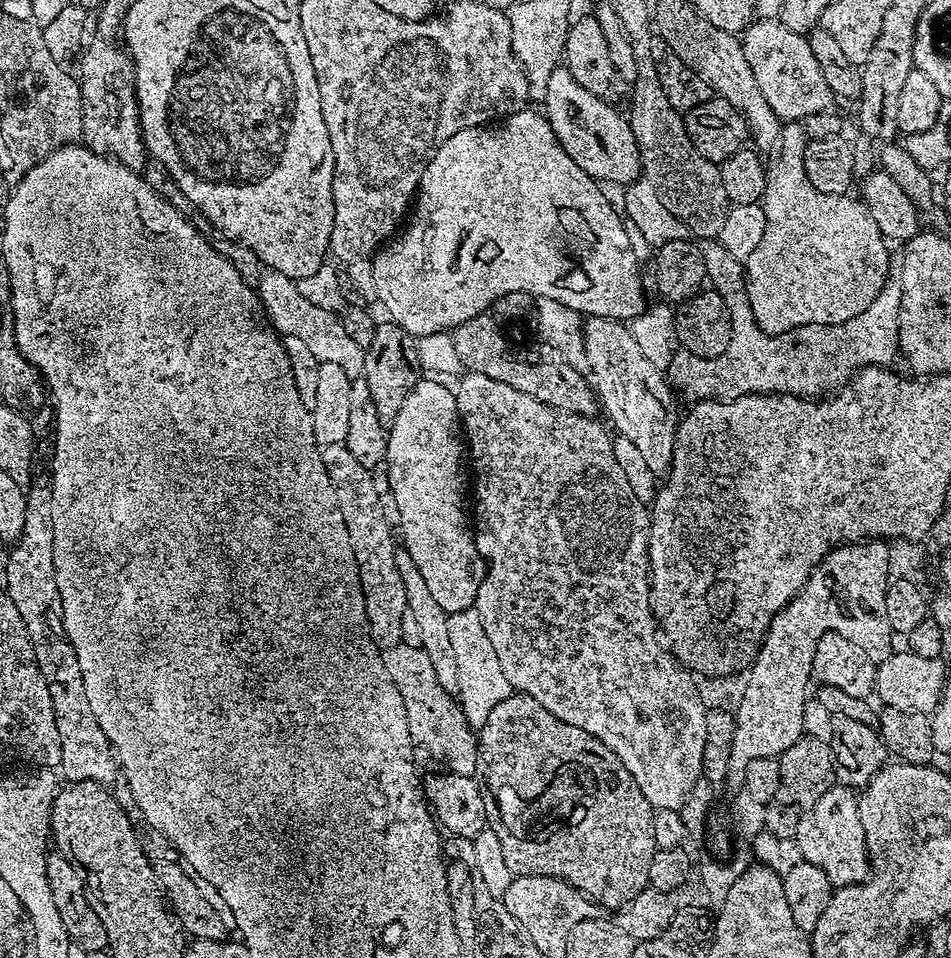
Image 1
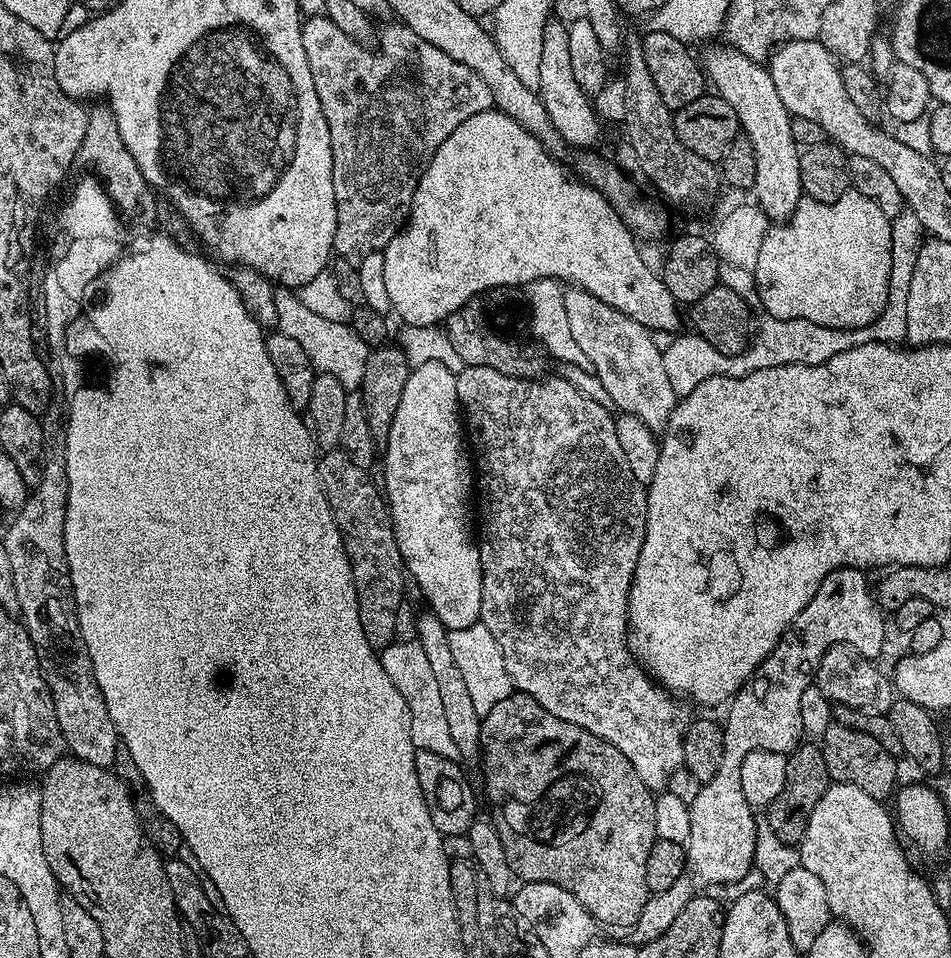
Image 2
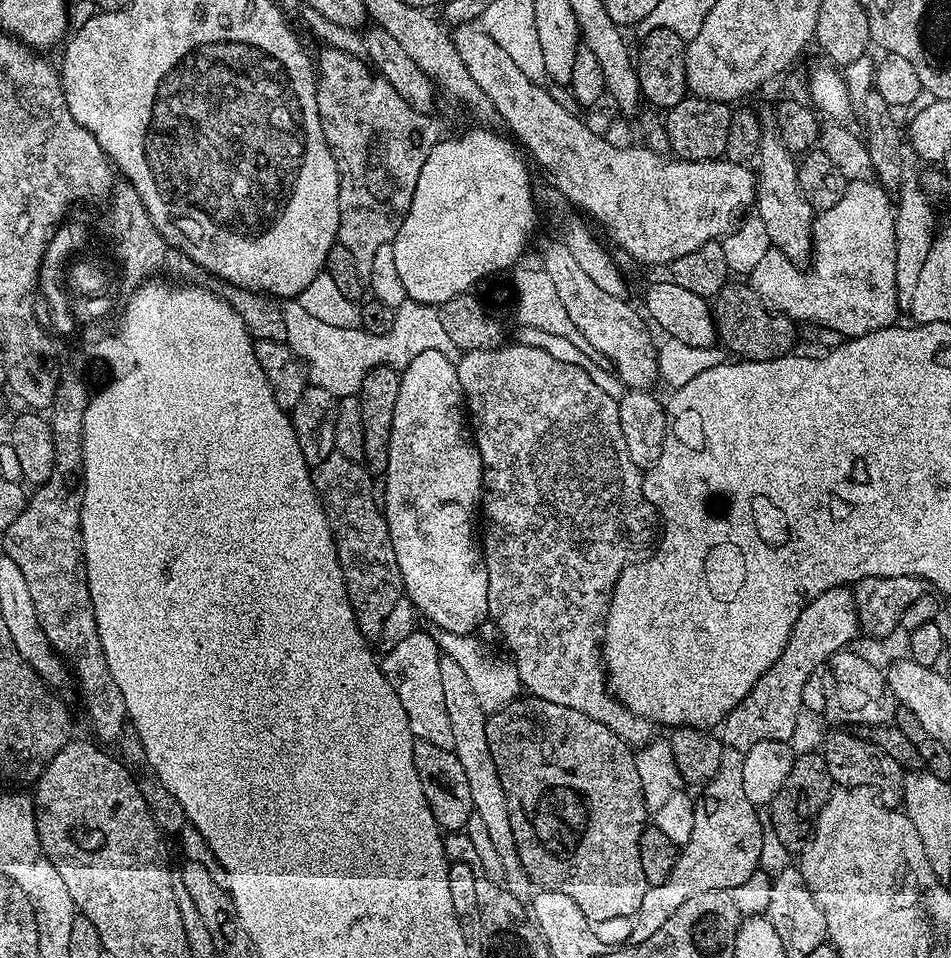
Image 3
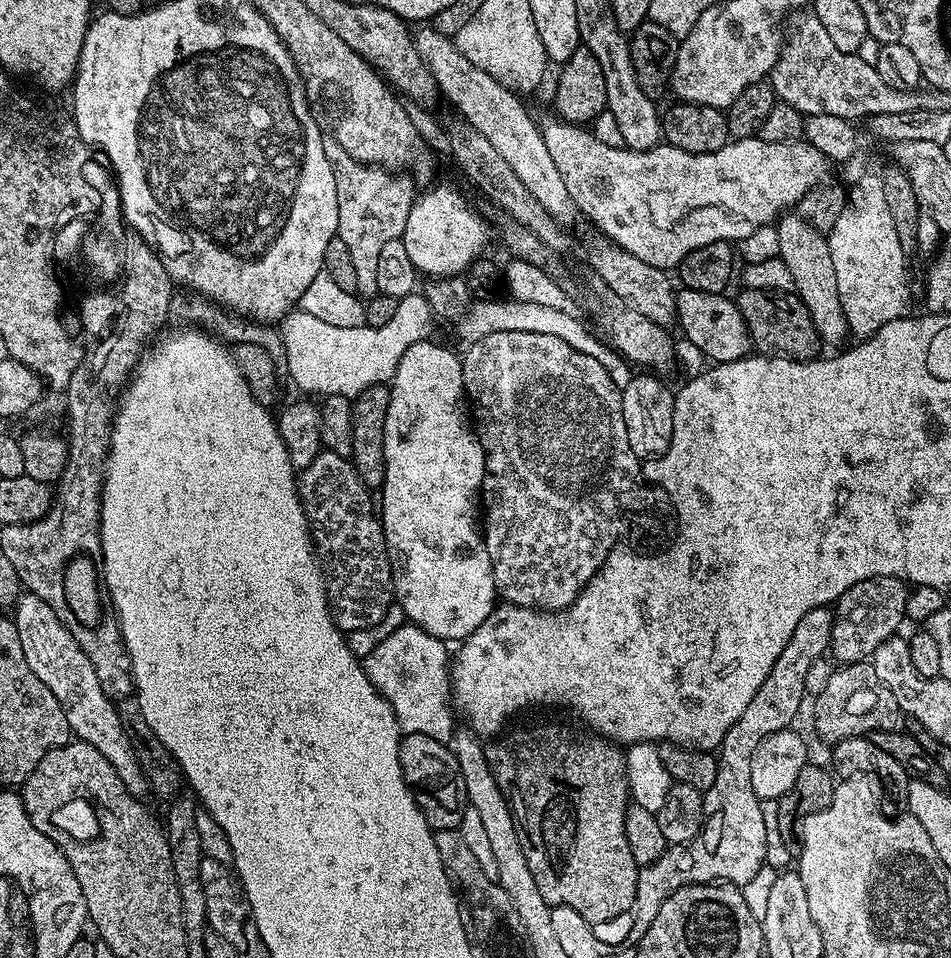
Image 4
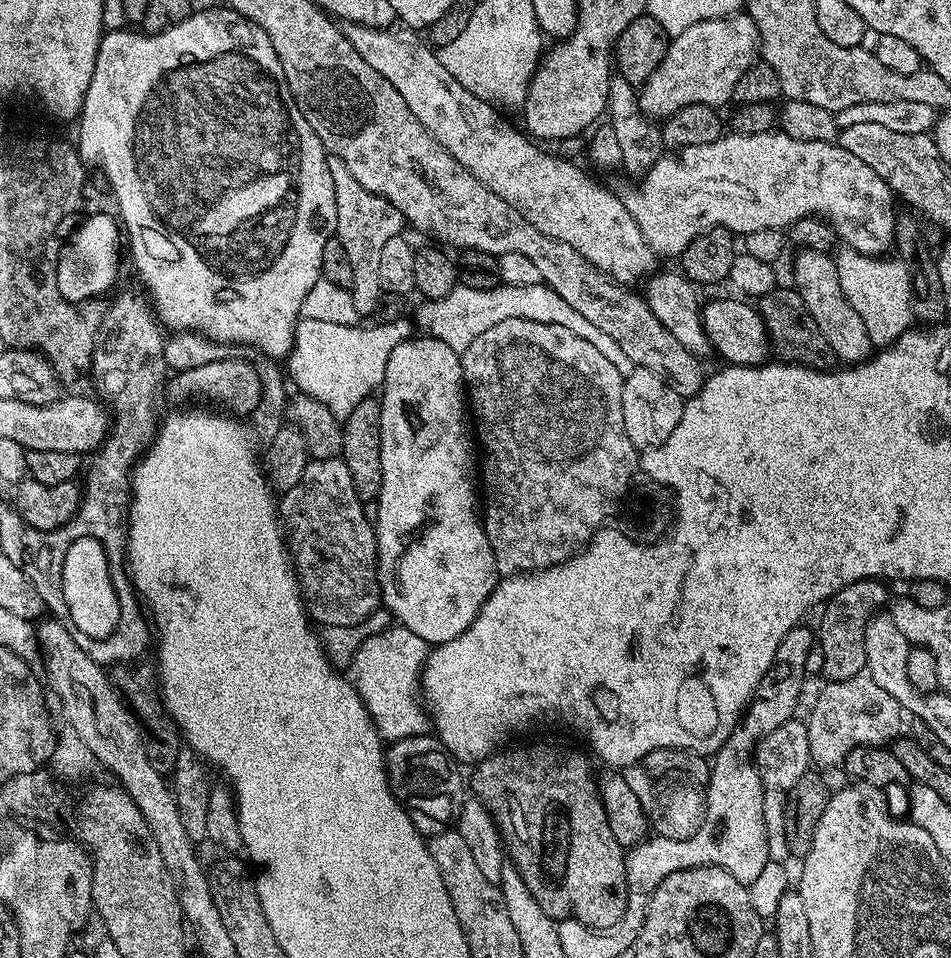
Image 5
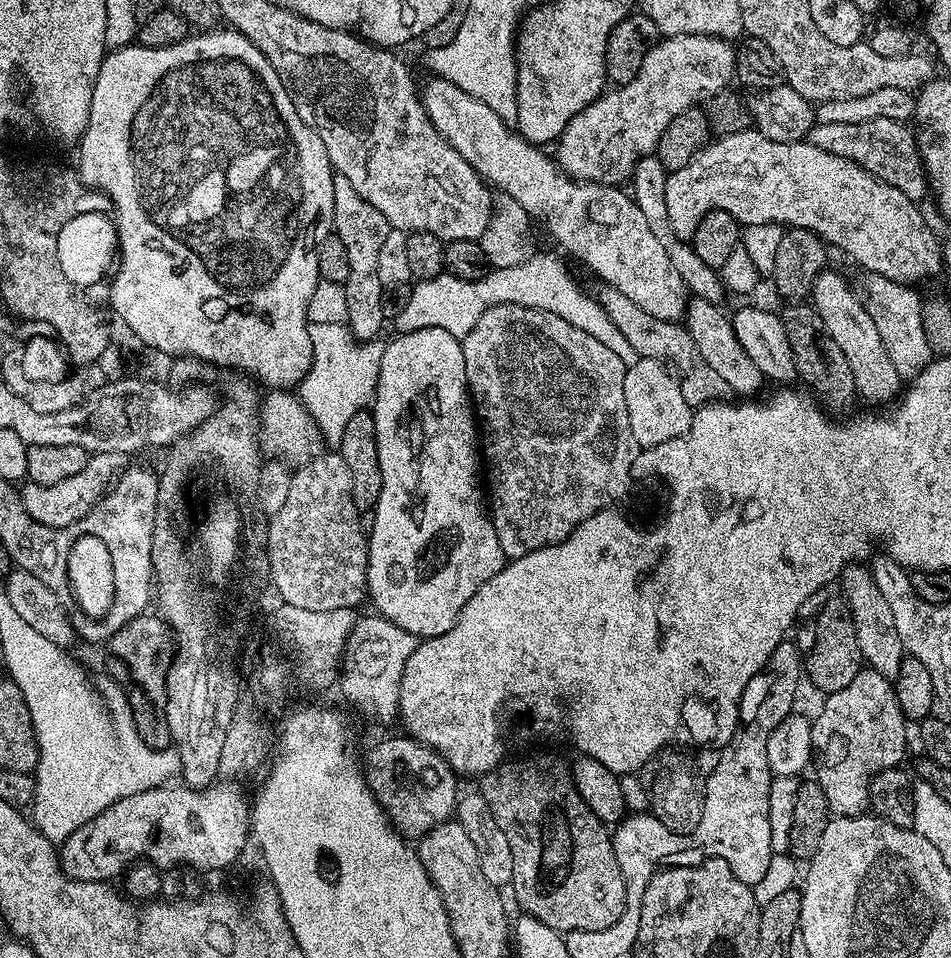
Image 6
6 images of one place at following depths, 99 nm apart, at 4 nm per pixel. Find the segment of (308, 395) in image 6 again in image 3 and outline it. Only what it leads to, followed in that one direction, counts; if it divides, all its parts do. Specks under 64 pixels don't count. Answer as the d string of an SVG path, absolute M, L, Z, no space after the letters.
M405 299L396 309L394 326L390 326L386 334L370 334L361 327L343 328L318 322L318 318L302 310L299 302L285 303L282 309L286 324L285 341L304 365L307 379L322 386L322 390L330 390L330 394L337 398L357 395L362 386L362 378L366 378L370 369L380 364L402 370L414 362L422 350L438 350L438 354L446 354L446 358L454 362L462 355L460 348L454 346L454 341L442 327L439 307L431 304L419 304Z

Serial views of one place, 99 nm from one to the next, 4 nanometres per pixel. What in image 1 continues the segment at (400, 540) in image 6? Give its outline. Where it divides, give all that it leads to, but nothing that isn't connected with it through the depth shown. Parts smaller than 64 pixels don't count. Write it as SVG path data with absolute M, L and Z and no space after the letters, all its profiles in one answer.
M436 378L417 379L414 390L410 390L410 395L398 410L398 418L394 418L394 422L387 429L386 475L390 500L396 503L396 512L400 515L398 536L402 541L402 547L408 551L410 558L414 558L414 566L418 566L418 571L421 572L427 588L434 593L438 606L442 606L442 610L451 614L475 605L478 586L482 586L486 565L480 556L480 551L476 548L469 509L468 512L464 509L466 444L462 439L458 402L455 391L444 384L447 383Z

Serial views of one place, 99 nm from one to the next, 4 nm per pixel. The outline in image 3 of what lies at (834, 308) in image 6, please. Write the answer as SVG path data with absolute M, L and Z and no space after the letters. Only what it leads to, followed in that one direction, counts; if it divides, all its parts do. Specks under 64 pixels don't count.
M768 130L760 139L758 157L758 181L756 183L755 215L762 218L766 231L772 239L772 247L777 248L786 258L797 262L811 257L814 252L814 210L800 189L798 182L797 157L786 146L782 146L775 131Z

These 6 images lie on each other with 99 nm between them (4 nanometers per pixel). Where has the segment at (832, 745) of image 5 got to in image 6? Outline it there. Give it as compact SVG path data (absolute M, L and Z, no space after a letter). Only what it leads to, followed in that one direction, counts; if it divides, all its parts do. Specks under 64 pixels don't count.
M861 667L854 682L842 686L842 690L829 692L825 698L822 714L815 716L812 726L812 757L816 773L814 779L826 794L829 813L837 816L863 816L869 811L868 791L870 782L883 768L894 768L901 763L908 748L908 732L904 729L906 717L896 701L893 681L887 680L873 668Z

